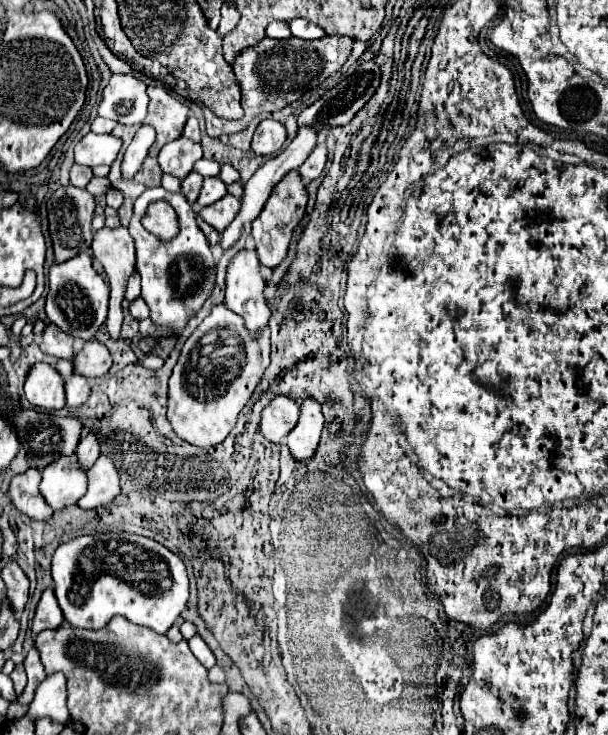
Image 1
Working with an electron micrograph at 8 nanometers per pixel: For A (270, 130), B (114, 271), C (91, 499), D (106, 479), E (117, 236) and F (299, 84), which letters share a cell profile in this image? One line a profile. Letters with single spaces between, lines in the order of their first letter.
A
B E
C D
F

